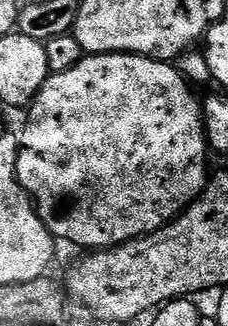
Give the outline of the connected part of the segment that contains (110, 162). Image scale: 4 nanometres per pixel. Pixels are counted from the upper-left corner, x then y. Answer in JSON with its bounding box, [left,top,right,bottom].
[17,53,210,251]

